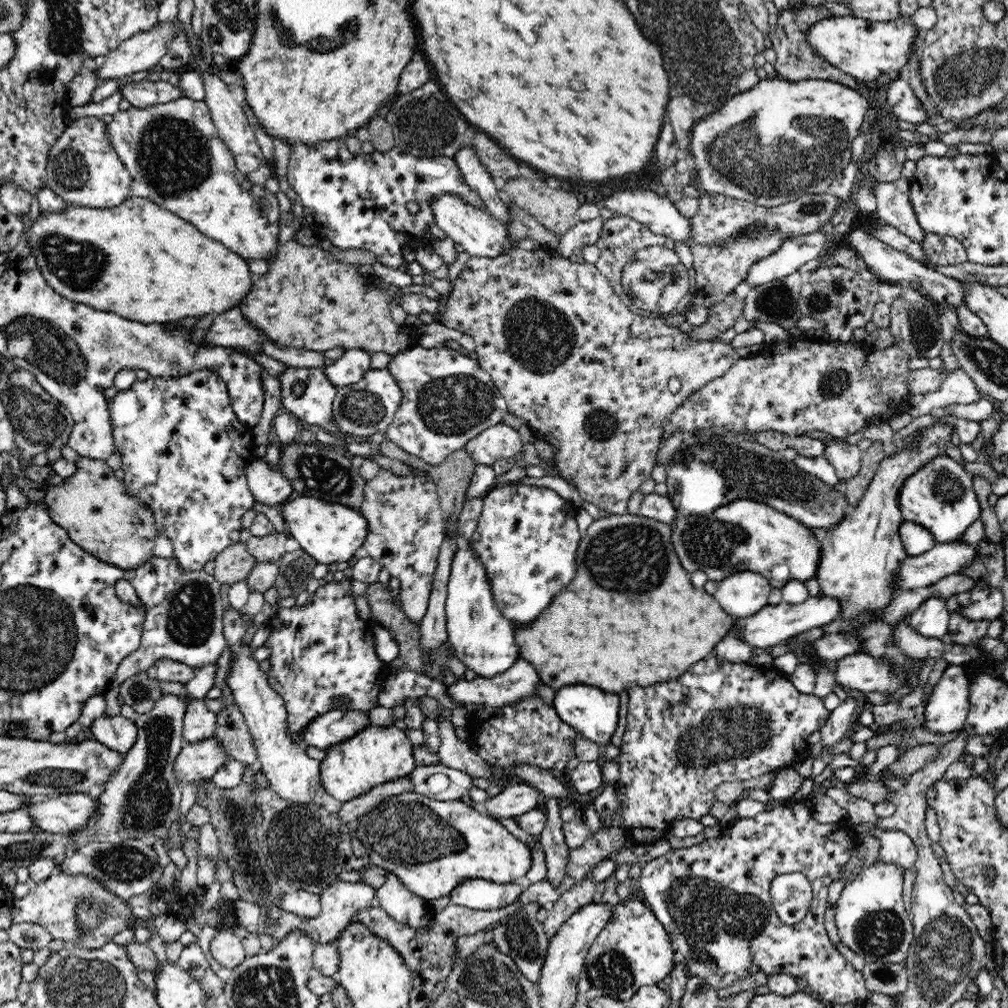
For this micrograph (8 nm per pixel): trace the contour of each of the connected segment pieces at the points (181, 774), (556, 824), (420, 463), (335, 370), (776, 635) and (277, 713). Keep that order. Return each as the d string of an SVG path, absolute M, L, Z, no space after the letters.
M214 737L188 743L174 764L176 780L189 785L199 779L211 779L229 758L228 751Z
M543 796L540 803L541 808L545 811L546 822L539 842L545 852L547 878L550 879L550 885L555 887L563 881L562 877L565 875L569 851L562 832L563 824L562 817L560 817L562 805L558 797Z
M384 440L380 443L379 451L381 455L402 461L412 468L428 473L432 477L432 480L436 483L439 505L441 513L443 514L443 521L445 522L445 534L449 534L449 536L459 536L457 532L459 516L464 508L464 502L466 502L466 499L464 499L466 498L466 490L468 490L468 486L470 486L470 480L477 467L476 461L468 454L468 451L465 448L454 451L448 455L448 458L446 458L444 462L437 465L428 464L425 460L422 460L422 458L418 458L418 456L414 454L408 454L408 452L400 448L397 444L394 444L391 440Z
M364 349L347 350L338 358L324 366L324 374L337 387L346 387L362 380L362 376L372 370L371 355Z
M820 594L808 597L804 602L795 605L784 602L777 605L768 603L758 614L752 614L746 618L744 626L740 626L738 630L742 632L744 637L741 640L746 641L747 644L755 648L767 649L780 645L790 638L812 630L812 628L821 628L828 623L839 620L841 618L840 610L842 610L842 605L838 603L838 599Z
M229 606L224 609L223 626L226 645L232 650L232 671L228 676L228 687L232 690L233 704L240 709L245 718L256 749L259 768L268 779L269 786L286 800L316 806L320 804L325 807L326 802L322 798L326 796L326 789L320 781L320 761L307 756L306 750L291 740L287 733L287 710L284 700L268 685L268 674L262 672L259 664L252 658L254 651L250 649L250 644L239 646L239 641L245 635L249 624L240 611Z

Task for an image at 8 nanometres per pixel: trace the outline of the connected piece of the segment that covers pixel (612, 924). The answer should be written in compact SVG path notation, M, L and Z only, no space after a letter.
M638 900L619 902L612 909L611 920L600 931L594 946L588 949L577 982L578 994L585 1000L602 996L626 1002L639 988L658 985L668 978L676 954L668 931L649 907Z

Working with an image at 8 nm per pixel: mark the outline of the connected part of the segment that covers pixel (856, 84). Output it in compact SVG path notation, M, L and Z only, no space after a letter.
M818 5L813 7L804 7L801 10L780 11L778 16L778 24L771 38L772 48L776 51L776 62L774 67L779 78L786 81L798 82L799 80L825 80L838 81L840 84L852 88L855 91L862 88L862 81L851 77L849 74L842 72L839 68L832 65L824 57L812 52L812 46L808 45L806 32L814 26L814 22L820 22L824 18L832 18L833 15L827 9L820 9Z

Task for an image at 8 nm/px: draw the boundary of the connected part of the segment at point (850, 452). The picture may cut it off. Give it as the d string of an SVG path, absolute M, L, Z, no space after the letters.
M827 436L824 443L823 457L830 461L830 464L836 469L839 480L848 480L860 472L862 455L856 444L848 444L840 438Z

